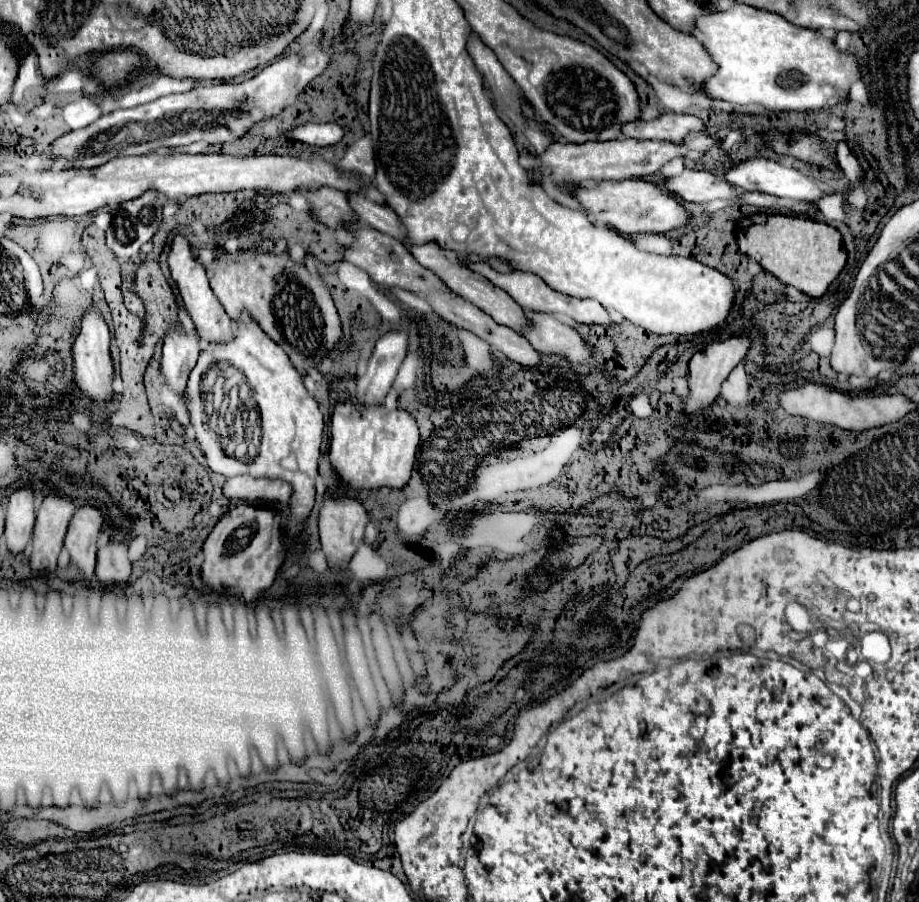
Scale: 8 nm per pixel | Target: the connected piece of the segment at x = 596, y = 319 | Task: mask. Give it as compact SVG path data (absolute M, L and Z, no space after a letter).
M466 261L466 267L480 273L482 277L486 277L492 285L504 289L520 307L524 307L526 311L542 311L542 313L554 313L566 321L574 321L574 323L598 323L598 325L610 325L610 317L604 311L604 307L594 301L594 299L578 299L578 297L570 297L564 293L558 293L554 289L550 289L546 283L542 283L540 277L534 277L532 273L520 273L520 271L510 271L510 273L500 273L496 269L492 269L486 261Z

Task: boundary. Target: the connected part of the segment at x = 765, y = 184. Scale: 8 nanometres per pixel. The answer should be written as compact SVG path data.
M752 157L746 161L740 161L728 169L724 169L724 181L728 181L732 187L736 189L744 189L744 191L762 191L774 197L788 197L788 199L796 199L796 201L820 201L826 193L820 191L820 187L810 181L806 175L802 175L798 169L794 167L786 167L774 159L766 159L766 157Z

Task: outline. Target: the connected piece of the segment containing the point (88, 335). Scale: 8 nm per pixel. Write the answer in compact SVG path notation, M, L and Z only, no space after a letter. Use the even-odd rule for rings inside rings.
M90 305L82 317L82 327L80 327L80 335L74 341L74 377L76 377L76 385L82 391L82 395L90 397L94 403L102 403L102 401L110 401L114 397L112 391L112 359L110 359L110 329L100 313L100 309L96 309L94 305Z

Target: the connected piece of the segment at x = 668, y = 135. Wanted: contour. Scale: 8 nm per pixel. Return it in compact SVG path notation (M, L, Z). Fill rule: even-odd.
M664 113L652 121L630 121L622 125L622 133L634 139L658 139L658 141L682 141L686 133L694 129L704 129L698 117Z

